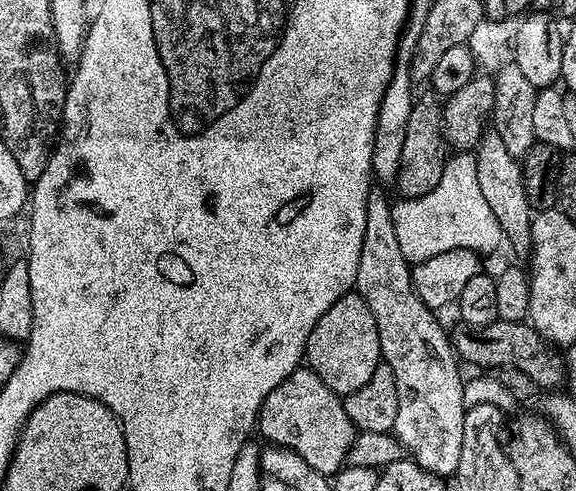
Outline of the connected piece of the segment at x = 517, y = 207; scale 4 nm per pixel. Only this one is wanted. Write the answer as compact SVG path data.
M494 130L485 131L479 144L474 149L476 169L478 170L478 187L486 197L490 210L494 210L494 218L498 218L498 226L504 232L504 240L518 255L527 257L532 250L532 218L534 209L526 198L524 173L517 157L506 150L502 138Z

